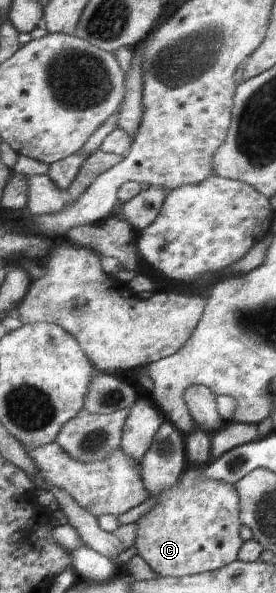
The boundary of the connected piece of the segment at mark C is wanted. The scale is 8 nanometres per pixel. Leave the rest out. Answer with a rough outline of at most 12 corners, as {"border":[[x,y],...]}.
{"border":[[186,466],[136,522],[160,576],[237,560],[239,495]]}

